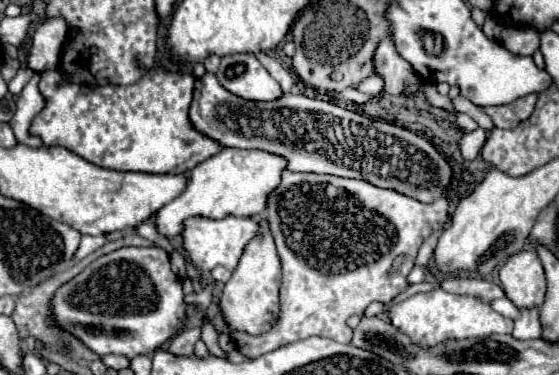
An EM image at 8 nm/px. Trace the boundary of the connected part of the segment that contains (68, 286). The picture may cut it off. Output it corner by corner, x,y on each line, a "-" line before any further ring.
121,247
113,253
95,259
77,277
61,285
51,297
49,309
51,309
51,319
59,329
77,337
99,357
115,353
133,359
137,355
155,353
173,335
177,335
179,329
185,327
187,303
183,299
183,309
181,309
181,293
183,293
181,281
171,271
169,253
165,253
161,247

